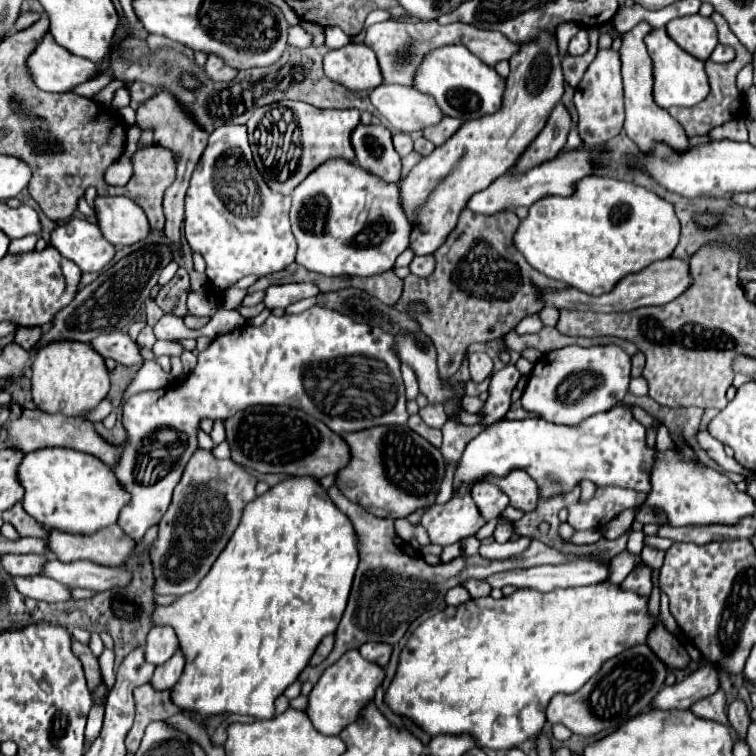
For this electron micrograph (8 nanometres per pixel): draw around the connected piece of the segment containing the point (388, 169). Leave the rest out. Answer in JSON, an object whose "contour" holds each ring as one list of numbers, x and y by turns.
{"contour":[[359,123,353,129,351,143,361,167,387,183,397,183,401,179,401,159,393,147,391,131,387,127]]}

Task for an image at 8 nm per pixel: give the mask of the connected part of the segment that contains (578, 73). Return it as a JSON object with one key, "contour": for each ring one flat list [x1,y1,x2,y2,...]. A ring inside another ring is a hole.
{"contour":[[593,27,589,29,589,37,591,37,591,47,585,55,579,55,579,57,571,57,567,55,561,63,563,67,563,75,565,75,565,83,571,85,571,87,577,87,579,85,579,79,583,77,583,73,587,71,589,63,595,59,597,55,597,39,599,39,599,29]]}

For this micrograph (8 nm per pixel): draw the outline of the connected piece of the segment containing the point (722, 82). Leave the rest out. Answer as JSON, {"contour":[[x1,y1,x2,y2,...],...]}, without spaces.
{"contour":[[713,13,711,19,715,21,715,25,719,29,719,43,731,45,737,51,737,57,735,57,735,61,725,64,717,64,710,60,705,62,705,71,707,71,707,77,709,77,711,91,709,91,707,99,703,99,703,103,697,103,695,107,669,107,667,109,669,115,683,125,683,129,685,129,685,133,689,137,693,137,693,135,707,135,711,129,715,129,715,127,719,127,723,123,729,123,729,121,745,115,745,99,743,99,743,95,739,93,739,89,735,85,735,77,751,61,751,53,739,43,739,39,727,27,727,21,719,13]]}

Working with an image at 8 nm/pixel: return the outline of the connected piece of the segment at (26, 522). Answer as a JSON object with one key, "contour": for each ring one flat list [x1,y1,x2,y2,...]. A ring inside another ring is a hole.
{"contour":[[21,503,3,511,1,517,3,517,5,523,11,523,21,537,47,537,47,531,35,519,31,519,31,515,27,515,23,511]]}

